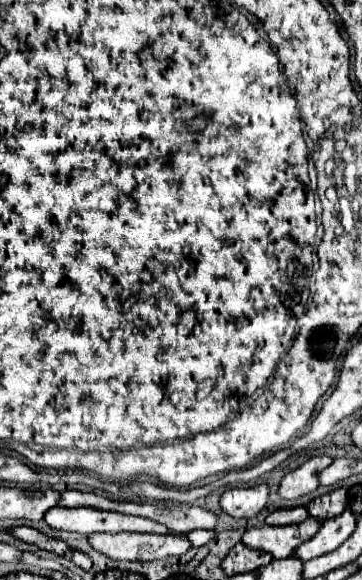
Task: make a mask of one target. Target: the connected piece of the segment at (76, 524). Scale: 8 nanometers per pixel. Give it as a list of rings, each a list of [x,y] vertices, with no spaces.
[[[54,507],[46,511],[44,521],[58,531],[74,531],[74,533],[170,533],[164,525],[144,519],[144,517],[134,517],[134,515],[122,515],[114,511],[98,511],[92,507]]]

